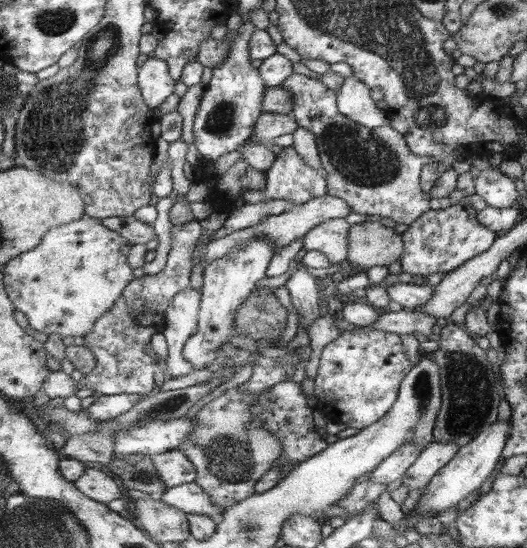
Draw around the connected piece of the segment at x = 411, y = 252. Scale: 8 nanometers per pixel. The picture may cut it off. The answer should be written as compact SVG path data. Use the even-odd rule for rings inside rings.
M467 198L454 206L432 207L408 226L401 235L405 241L404 254L400 262L408 274L427 276L432 272L450 272L489 250L499 238L492 229L481 224L479 213Z

